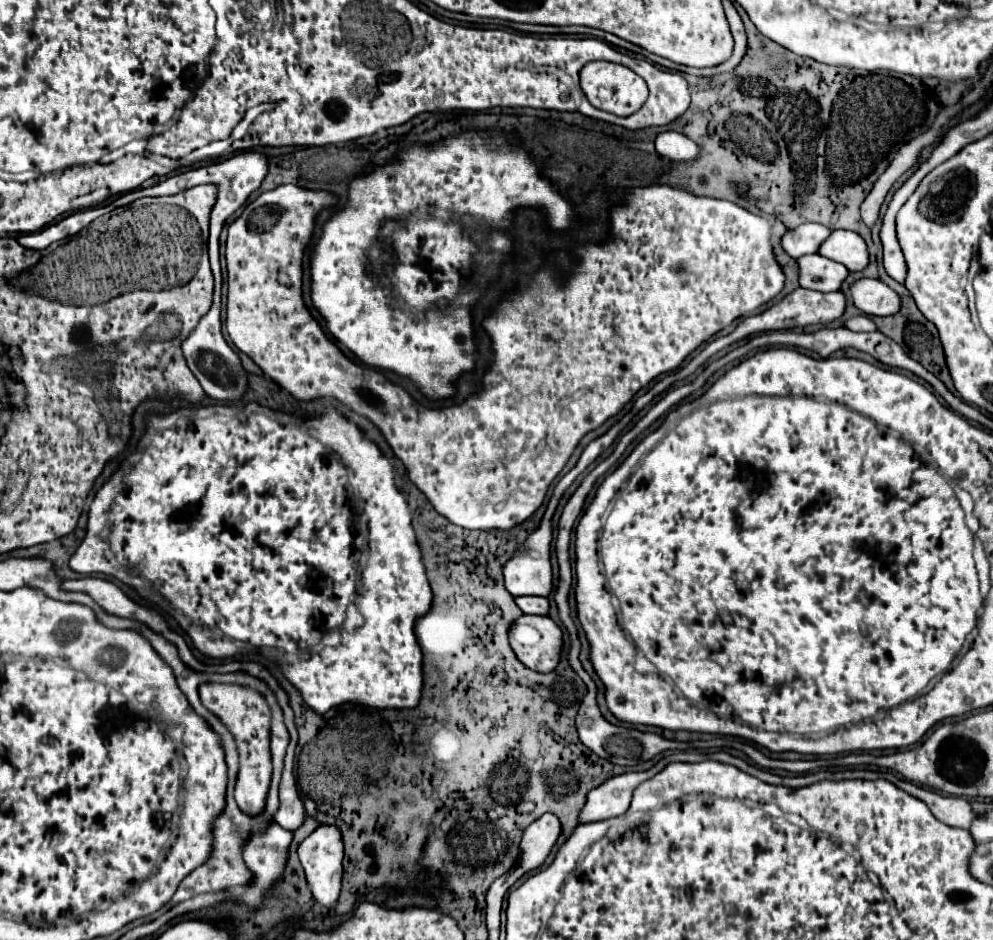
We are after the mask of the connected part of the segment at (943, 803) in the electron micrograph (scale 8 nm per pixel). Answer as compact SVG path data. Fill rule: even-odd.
M892 771L892 775L888 777L888 781L894 783L896 787L900 787L902 791L910 793L912 797L924 801L924 803L930 807L930 811L932 811L942 823L946 823L946 825L950 825L950 827L960 827L960 829L968 829L968 827L970 827L970 823L972 823L972 819L974 819L974 811L972 811L972 805L970 805L966 799L962 799L962 797L944 797L944 795L938 795L938 793L934 793L934 791L928 791L928 789L924 789L924 787L918 787L918 785L914 785L914 783L910 783L910 781L898 777L894 771Z

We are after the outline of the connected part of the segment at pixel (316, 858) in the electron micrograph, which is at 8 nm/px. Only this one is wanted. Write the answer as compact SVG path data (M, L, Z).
M320 825L312 835L308 835L300 847L298 847L298 857L300 863L304 865L306 871L306 879L308 885L312 889L314 899L328 907L334 909L340 897L340 889L342 889L342 859L344 859L344 845L342 845L342 831L336 825Z

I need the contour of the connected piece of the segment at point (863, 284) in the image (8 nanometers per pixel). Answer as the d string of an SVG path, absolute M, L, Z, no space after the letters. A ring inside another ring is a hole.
M860 279L852 287L854 305L866 315L894 315L898 313L898 293L878 279Z

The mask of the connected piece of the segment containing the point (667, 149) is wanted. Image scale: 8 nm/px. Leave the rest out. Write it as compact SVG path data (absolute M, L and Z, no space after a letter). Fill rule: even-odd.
M664 131L656 137L656 151L658 155L670 161L694 161L700 157L700 145L690 141L690 137L678 131Z

